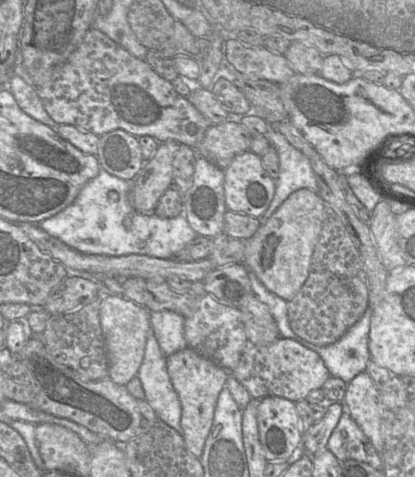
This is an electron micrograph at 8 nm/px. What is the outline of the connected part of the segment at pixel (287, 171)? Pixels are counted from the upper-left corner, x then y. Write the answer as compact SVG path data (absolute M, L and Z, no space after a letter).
M270 127L266 135L271 145L275 147L279 157L279 176L276 179L276 189L274 197L268 209L258 218L260 225L264 224L277 208L288 198L290 194L301 189L308 188L309 190L318 193L318 184L315 173L311 167L309 159L297 148L292 146L283 134Z

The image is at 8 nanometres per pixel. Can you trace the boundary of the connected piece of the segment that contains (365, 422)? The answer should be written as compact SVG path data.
M363 371L347 384L344 401L349 407L352 418L381 455L383 439L379 395L379 389L374 385L372 378Z

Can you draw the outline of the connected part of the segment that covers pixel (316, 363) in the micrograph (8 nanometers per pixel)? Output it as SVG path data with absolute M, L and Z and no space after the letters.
M284 337L268 345L249 343L238 365L229 372L245 386L253 399L278 396L293 402L306 399L312 390L322 388L331 376L318 353L294 339Z

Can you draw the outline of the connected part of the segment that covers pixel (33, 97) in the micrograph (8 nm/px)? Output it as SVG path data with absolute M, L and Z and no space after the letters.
M13 75L9 80L8 88L23 112L57 132L59 125L45 110L42 101L37 94L36 88L29 79Z

